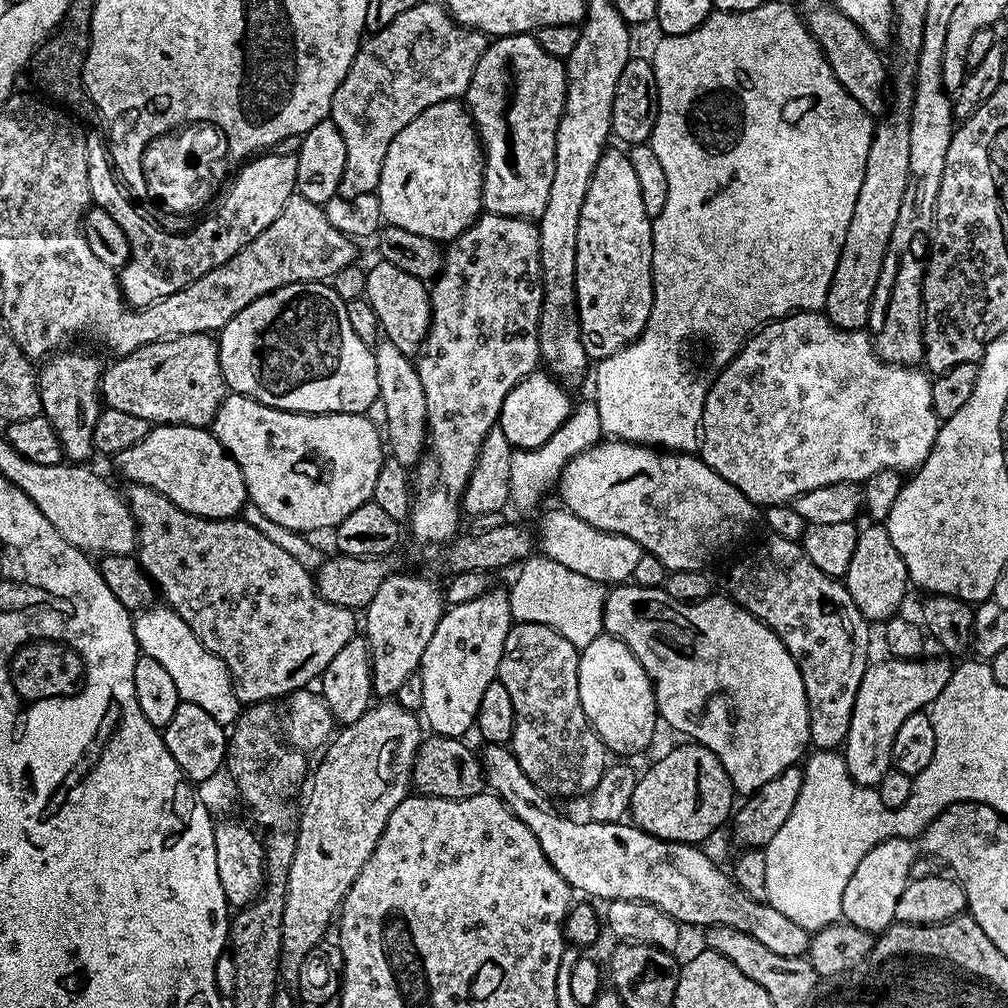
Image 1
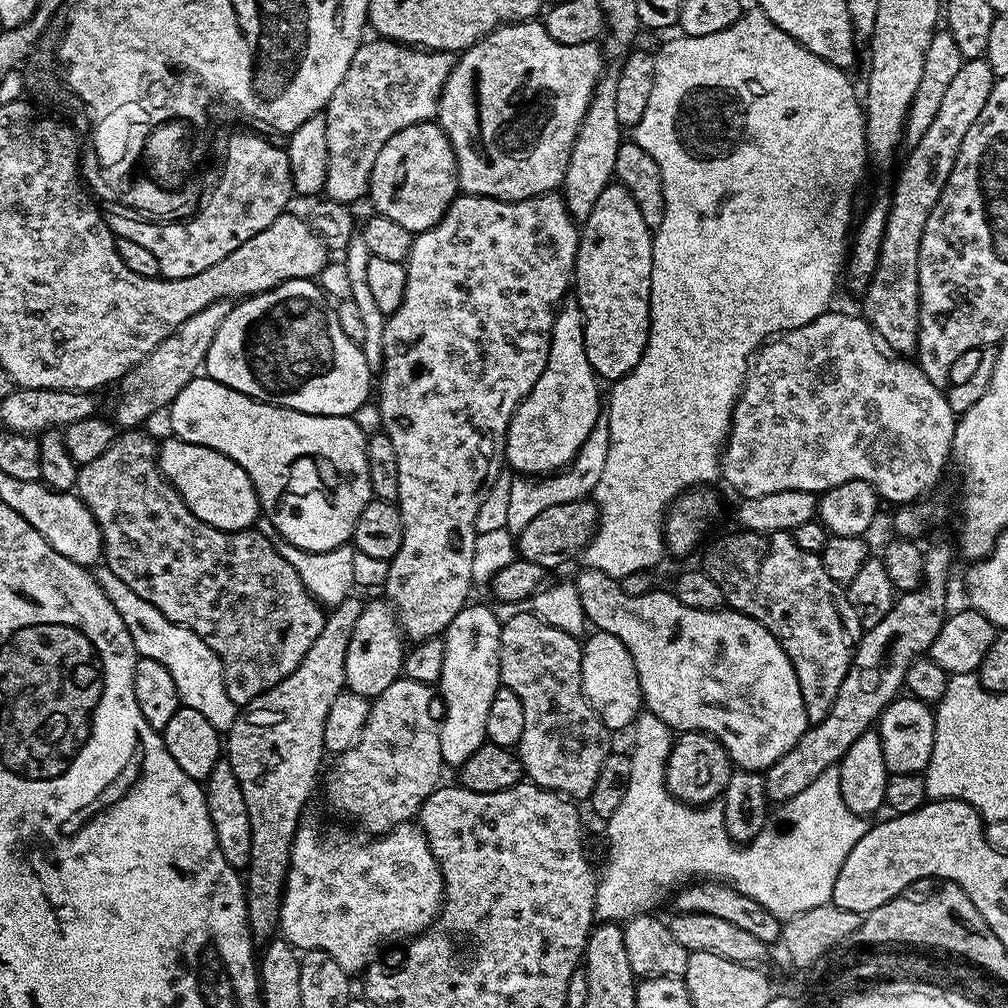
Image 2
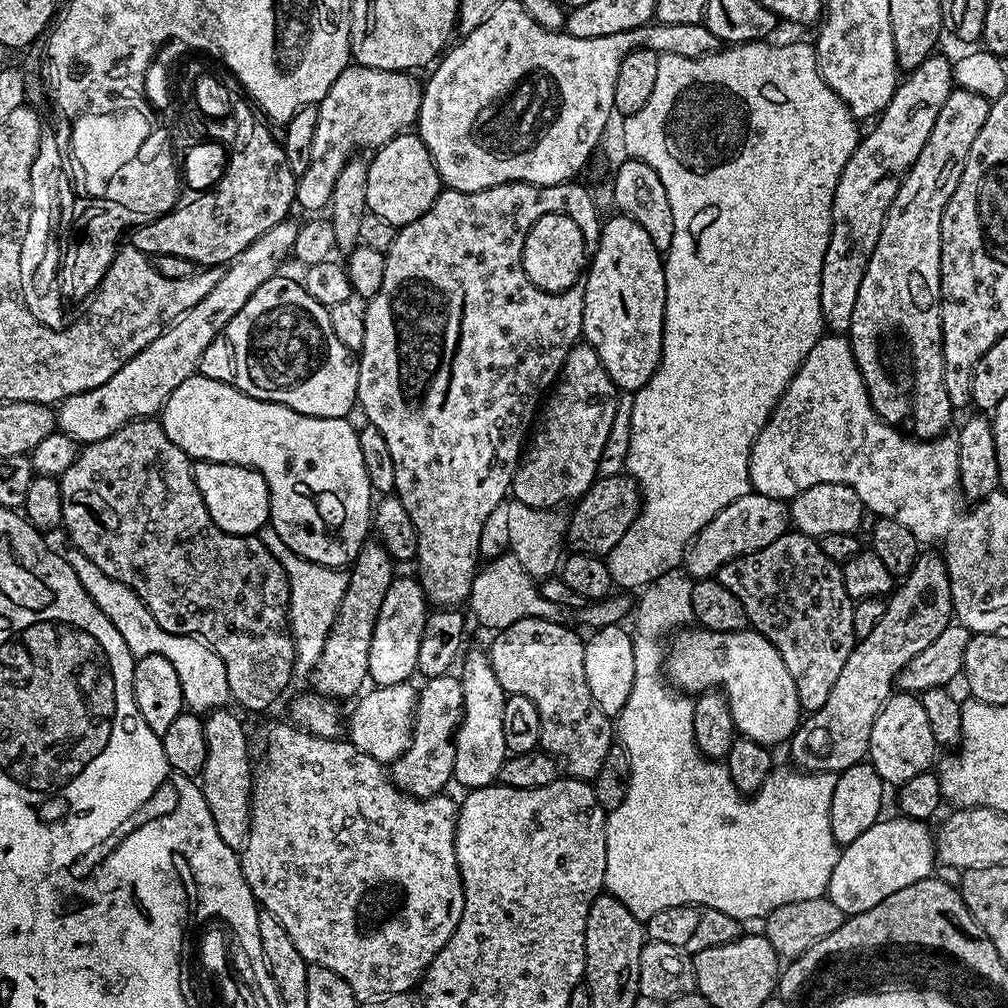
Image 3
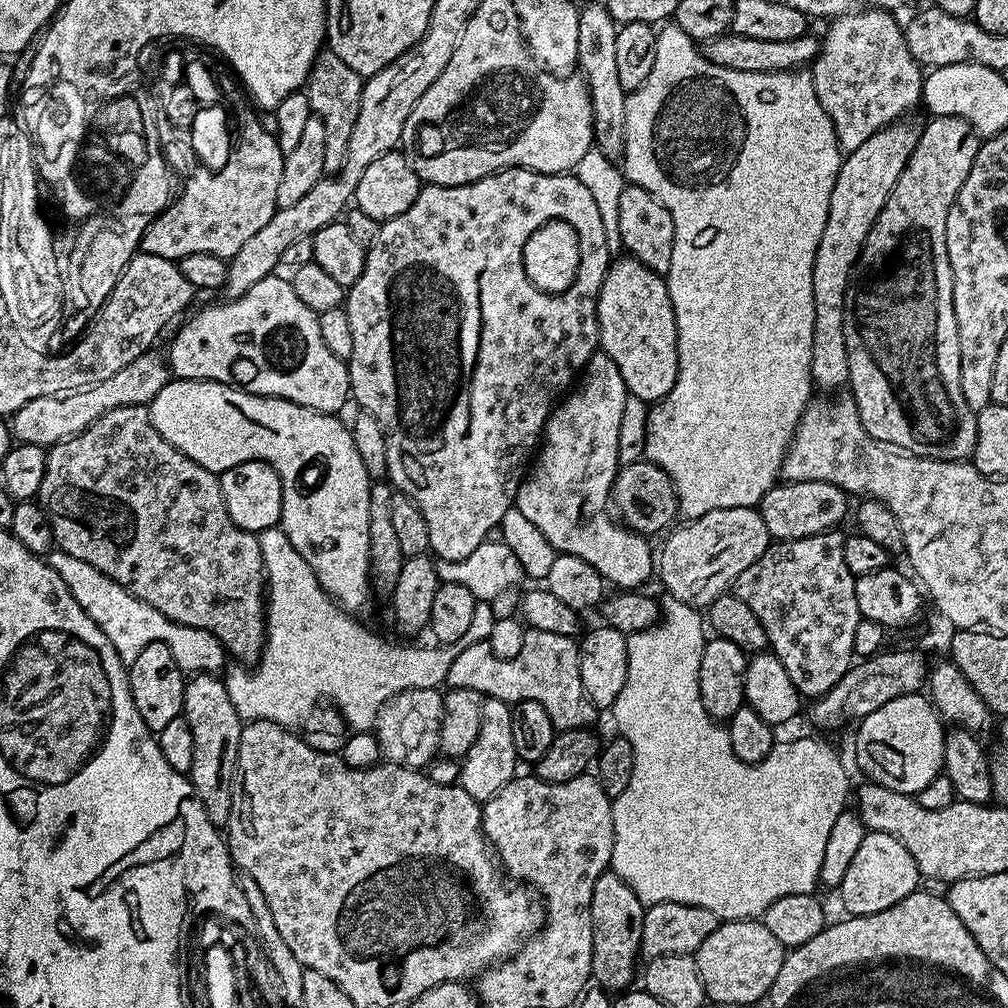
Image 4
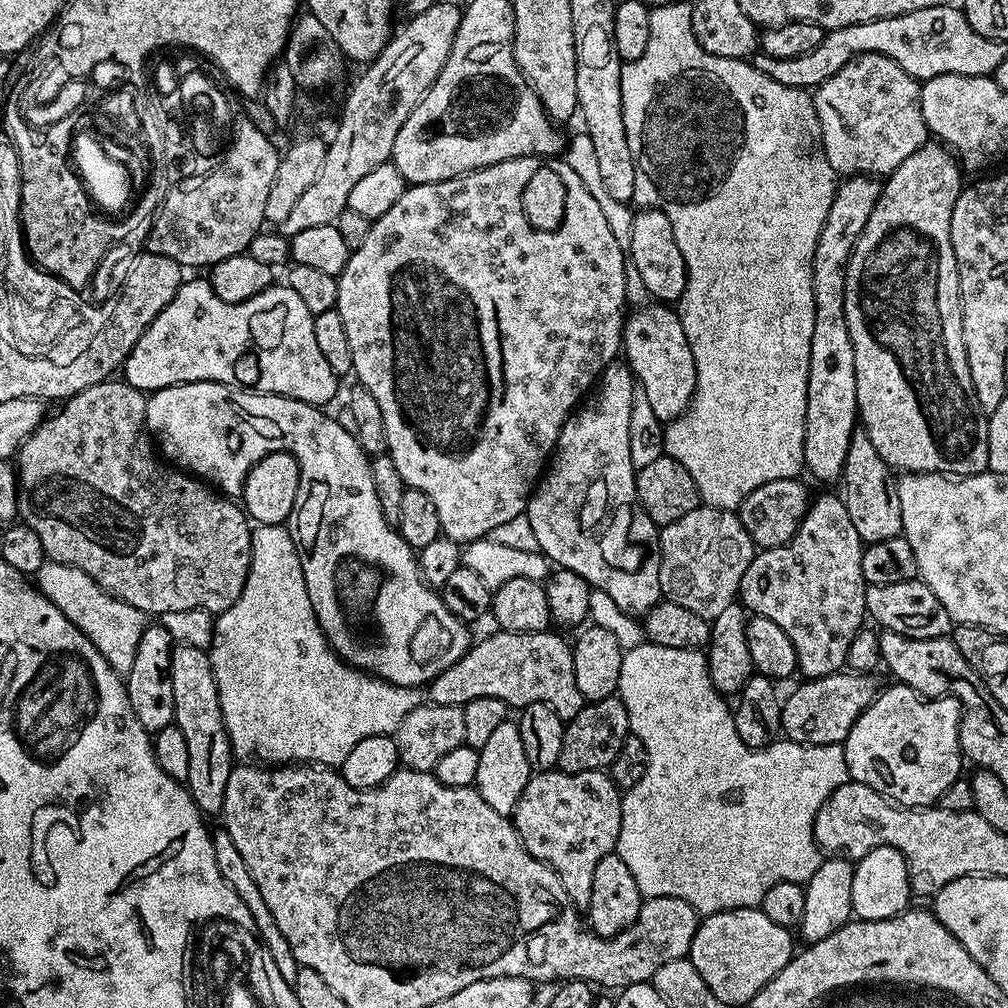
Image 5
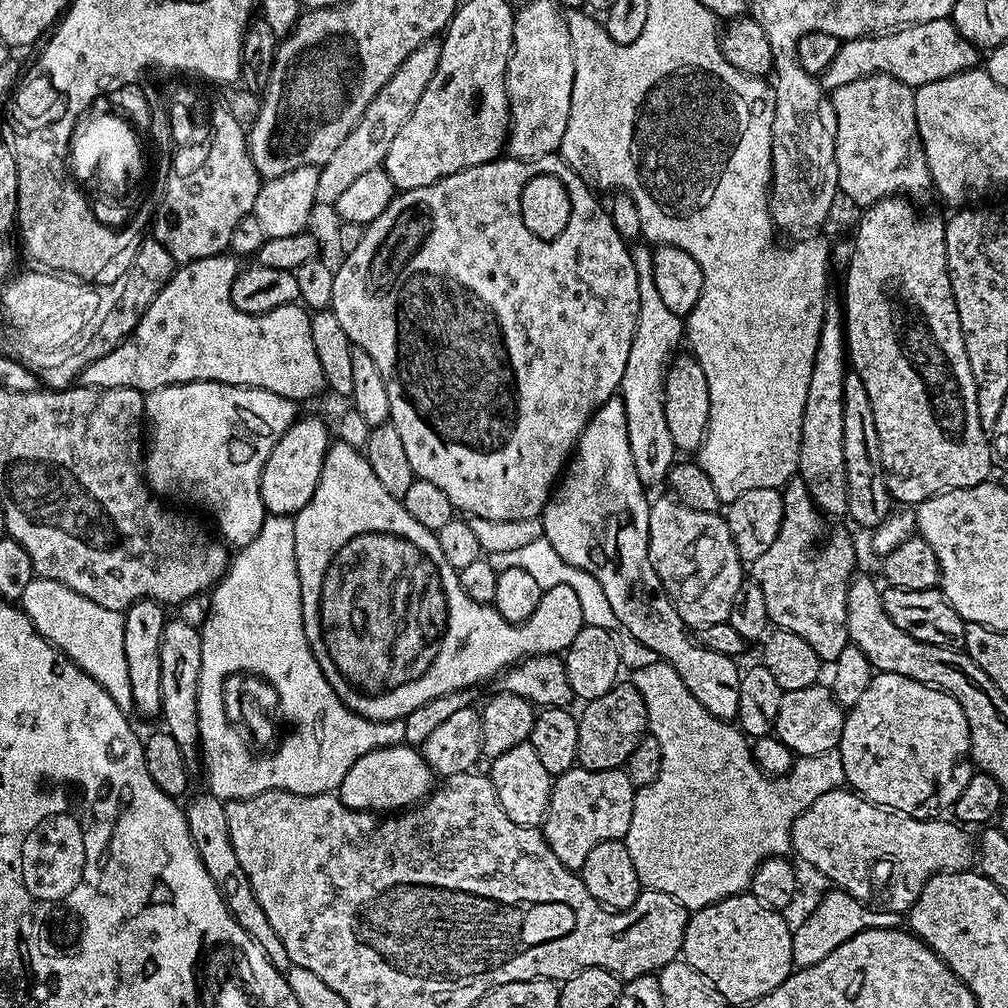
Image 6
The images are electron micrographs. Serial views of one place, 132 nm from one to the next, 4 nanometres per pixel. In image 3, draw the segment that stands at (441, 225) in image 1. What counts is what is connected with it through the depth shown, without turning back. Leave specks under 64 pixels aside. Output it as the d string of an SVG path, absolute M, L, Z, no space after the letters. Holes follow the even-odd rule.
M401 134L375 149L368 165L366 178L366 202L368 212L378 214L394 226L414 222L440 197L442 185L440 175L432 161L427 146L416 134ZM412 135L412 136L408 136Z

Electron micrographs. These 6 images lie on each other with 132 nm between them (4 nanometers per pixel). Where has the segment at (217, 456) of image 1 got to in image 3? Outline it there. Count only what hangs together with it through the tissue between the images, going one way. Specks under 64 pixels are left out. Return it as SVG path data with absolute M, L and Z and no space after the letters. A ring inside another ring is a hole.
M197 460L193 463L194 482L198 482L198 494L210 510L210 518L222 530L235 536L255 536L269 523L270 494L266 478L260 472L241 464L223 464L213 460Z

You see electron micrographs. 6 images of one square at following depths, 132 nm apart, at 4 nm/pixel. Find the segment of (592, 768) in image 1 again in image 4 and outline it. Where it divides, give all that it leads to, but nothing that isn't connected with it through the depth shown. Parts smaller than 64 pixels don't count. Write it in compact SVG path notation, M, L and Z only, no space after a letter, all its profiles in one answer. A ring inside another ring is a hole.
M544 630L526 632L520 649L509 660L496 656L488 642L466 646L450 666L447 687L478 690L485 698L504 700L509 706L521 704L523 700L538 702L550 714L550 722L557 732L592 728L598 709L582 686L579 643L573 637L546 634Z

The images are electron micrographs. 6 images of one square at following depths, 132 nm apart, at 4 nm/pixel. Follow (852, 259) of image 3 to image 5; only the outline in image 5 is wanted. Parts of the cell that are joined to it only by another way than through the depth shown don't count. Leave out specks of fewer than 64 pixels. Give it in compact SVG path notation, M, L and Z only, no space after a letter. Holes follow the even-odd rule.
M849 176L841 179L836 186L836 197L834 202L830 202L830 214L826 214L826 222L822 226L822 234L818 234L818 242L814 246L814 262L812 263L812 285L814 286L814 338L810 338L810 370L808 371L808 393L806 394L806 422L804 423L804 467L807 475L812 475L814 479L821 480L824 484L835 485L843 477L846 454L850 450L852 433L858 428L858 390L856 389L856 375L854 374L854 346L850 342L850 330L846 326L846 270L848 269L848 259L862 234L866 230L866 222L870 219L870 214L880 197L882 184L879 179L870 176Z

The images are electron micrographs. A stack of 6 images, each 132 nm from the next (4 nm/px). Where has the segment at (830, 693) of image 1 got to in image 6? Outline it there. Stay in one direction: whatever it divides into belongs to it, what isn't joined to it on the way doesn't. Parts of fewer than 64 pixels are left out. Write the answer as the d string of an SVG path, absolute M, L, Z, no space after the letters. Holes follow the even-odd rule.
M799 478L789 480L782 489L782 495L784 513L778 538L774 538L770 550L765 550L762 558L751 561L750 576L758 586L762 586L769 621L777 629L798 634L798 638L804 639L814 649L814 654L818 654L821 662L835 662L838 654L842 654L842 650L846 650L846 646L850 643L846 602L848 588L852 585L854 573L857 571L856 544L852 541L851 534L844 528L832 528L824 536L825 517L814 502L814 498L810 496L810 490L804 480Z

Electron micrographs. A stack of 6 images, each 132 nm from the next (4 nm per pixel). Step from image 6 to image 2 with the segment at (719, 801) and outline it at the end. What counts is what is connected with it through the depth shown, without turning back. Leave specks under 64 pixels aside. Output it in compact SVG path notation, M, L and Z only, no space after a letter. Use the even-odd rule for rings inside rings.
M647 710L641 711L636 717L635 728L636 745L630 748L630 786L626 786L622 806L618 806L618 810L614 810L614 814L606 820L608 861L604 864L604 873L601 871L596 881L594 916L597 921L627 922L633 916L651 913L655 909L652 907L668 891L671 893L679 889L693 878L731 884L742 894L757 900L763 908L770 910L770 914L781 918L797 916L800 912L814 910L814 906L831 901L834 882L838 878L838 870L842 870L842 862L846 862L846 854L854 850L857 839L866 835L870 826L865 817L856 816L846 808L839 790L838 767L822 770L822 774L818 774L818 778L814 778L814 782L810 782L802 794L775 809L774 819L765 823L756 840L738 847L724 829L724 809L719 803L693 806L683 804L669 794L668 785L664 783L664 768L668 764L668 755L672 753L673 729Z

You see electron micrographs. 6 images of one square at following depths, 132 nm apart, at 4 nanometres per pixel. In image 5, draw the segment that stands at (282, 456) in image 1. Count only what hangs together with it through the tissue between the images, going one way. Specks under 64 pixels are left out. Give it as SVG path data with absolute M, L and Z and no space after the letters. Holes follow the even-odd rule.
M196 380L192 384L175 384L169 388L159 388L157 392L148 396L146 406L146 428L151 439L158 442L161 453L169 452L173 456L175 467L187 470L191 475L207 482L211 487L219 490L229 498L240 498L244 494L244 479L250 474L250 470L263 456L270 452L288 452L298 462L300 481L298 482L298 498L294 498L294 510L290 517L290 533L294 538L294 546L300 555L302 562L302 574L306 578L306 590L310 594L310 606L314 606L314 614L318 618L318 626L328 639L328 644L336 652L340 659L351 664L352 667L362 672L376 676L391 684L397 684L399 688L419 688L432 683L432 679L442 670L454 666L458 658L468 653L474 636L468 633L469 625L456 617L446 606L443 595L435 587L420 575L420 561L414 549L402 539L400 533L382 514L382 506L378 506L378 494L374 494L374 478L368 453L362 450L362 446L356 441L353 433L342 430L342 426L336 421L335 415L324 413L323 407L315 404L307 404L301 400L292 400L288 396L273 396L251 390L233 390L227 384L215 384L213 380Z

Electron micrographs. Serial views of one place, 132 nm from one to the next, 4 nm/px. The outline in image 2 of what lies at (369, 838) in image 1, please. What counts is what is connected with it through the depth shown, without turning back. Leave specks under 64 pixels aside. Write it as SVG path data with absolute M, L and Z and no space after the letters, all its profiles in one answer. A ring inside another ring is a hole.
M403 678L390 682L390 686L371 701L359 740L335 757L336 765L328 776L328 804L334 811L357 820L365 833L391 832L399 824L419 817L420 807L441 783L440 768L443 769L445 763L440 749L438 716L432 713L432 696L434 700L433 685Z

